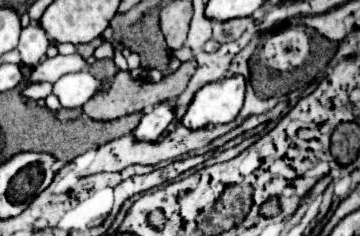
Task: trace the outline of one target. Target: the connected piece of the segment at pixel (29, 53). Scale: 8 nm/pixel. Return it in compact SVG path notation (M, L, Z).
M33 22L27 28L23 28L21 40L19 40L19 46L17 46L23 66L35 68L41 62L41 58L45 56L47 48L49 48L49 38L39 24Z

